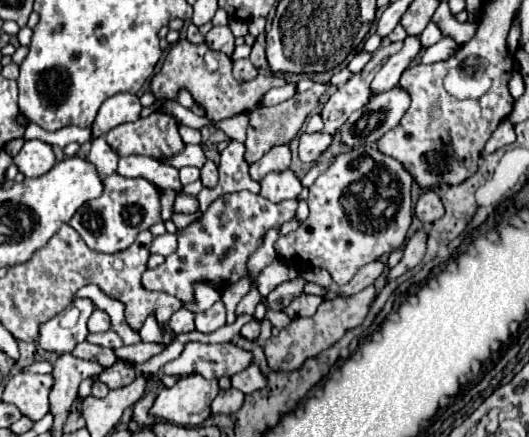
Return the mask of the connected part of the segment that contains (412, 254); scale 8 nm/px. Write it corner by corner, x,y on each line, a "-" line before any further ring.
417,232
415,236
411,236
403,252
405,252
405,254
403,254
401,262
387,272
387,276
385,276
387,282
397,280
401,274
405,274
407,270
415,268
415,266
423,260
423,254
425,254
425,232

